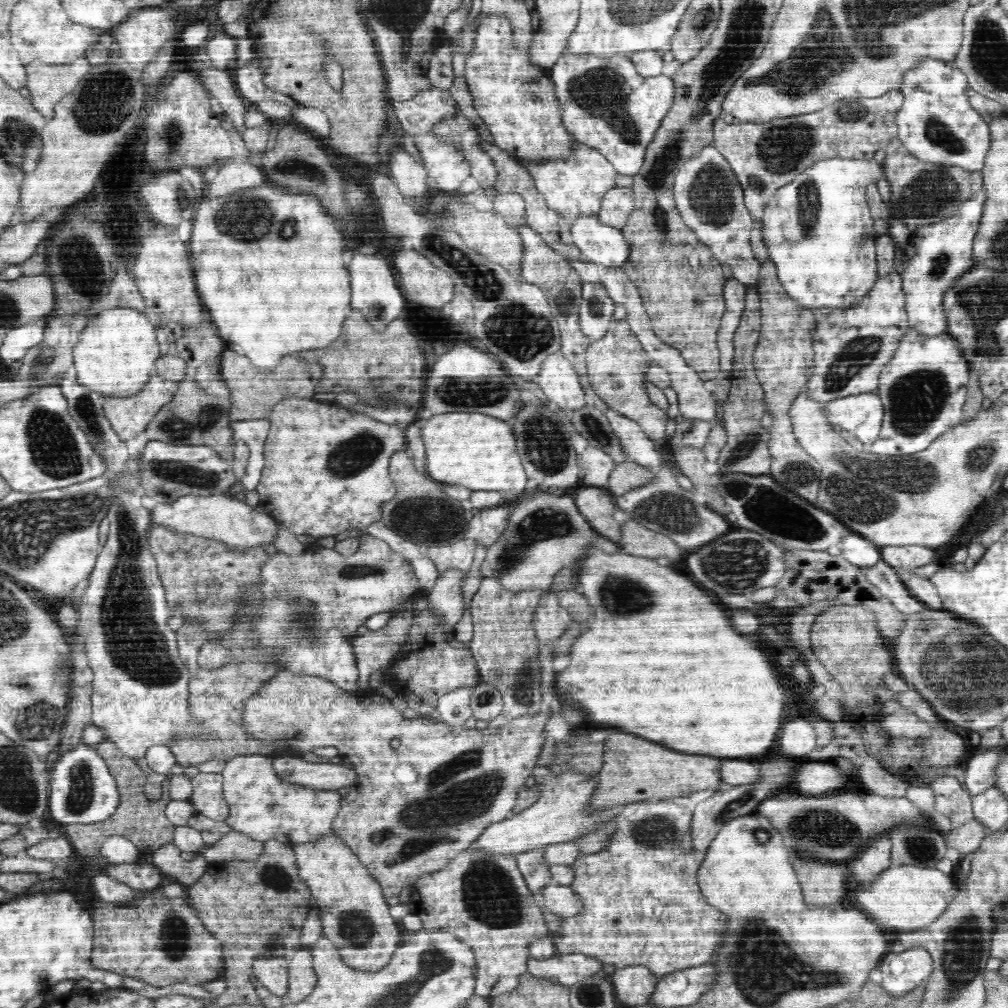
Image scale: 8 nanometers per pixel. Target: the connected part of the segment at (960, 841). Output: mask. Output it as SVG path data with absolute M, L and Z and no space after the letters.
M976 819L952 827L946 846L956 848L960 858L972 854L987 836L987 827Z

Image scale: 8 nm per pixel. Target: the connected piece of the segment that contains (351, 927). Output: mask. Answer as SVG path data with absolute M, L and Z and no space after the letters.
M333 834L321 842L293 846L299 876L316 898L324 936L338 949L354 971L378 972L390 962L404 935L400 922L390 914L379 881L369 874L344 841Z

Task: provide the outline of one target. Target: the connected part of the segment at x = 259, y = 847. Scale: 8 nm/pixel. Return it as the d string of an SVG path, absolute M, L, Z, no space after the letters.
M232 831L222 836L216 844L204 846L198 851L208 864L222 861L240 860L254 862L264 850L264 843L244 834Z

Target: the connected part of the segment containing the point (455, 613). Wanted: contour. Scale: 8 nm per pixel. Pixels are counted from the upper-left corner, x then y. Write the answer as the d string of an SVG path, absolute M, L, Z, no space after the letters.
M458 569L445 570L435 582L430 594L426 597L435 607L436 612L446 617L446 628L453 629L462 618L466 606L462 597L462 578L464 571Z

